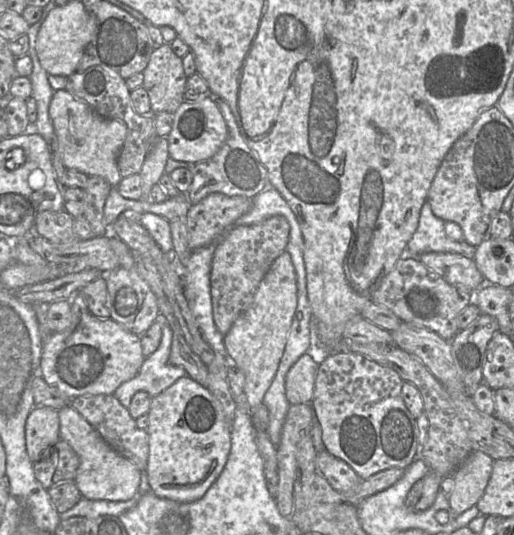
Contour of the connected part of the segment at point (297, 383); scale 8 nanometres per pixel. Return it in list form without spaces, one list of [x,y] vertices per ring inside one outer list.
[[[307,353],[288,370],[285,377],[286,397],[291,405],[310,404],[319,364]]]

